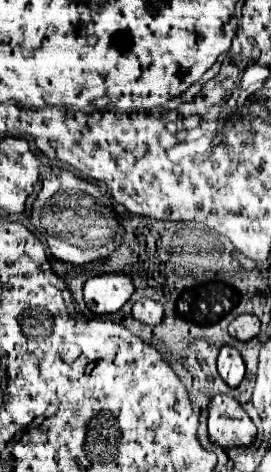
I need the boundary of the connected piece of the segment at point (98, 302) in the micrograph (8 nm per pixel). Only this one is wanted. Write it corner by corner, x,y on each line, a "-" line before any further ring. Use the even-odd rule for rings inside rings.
122,273
90,277
84,285
84,301
96,315
110,315
120,311
132,293
132,279

